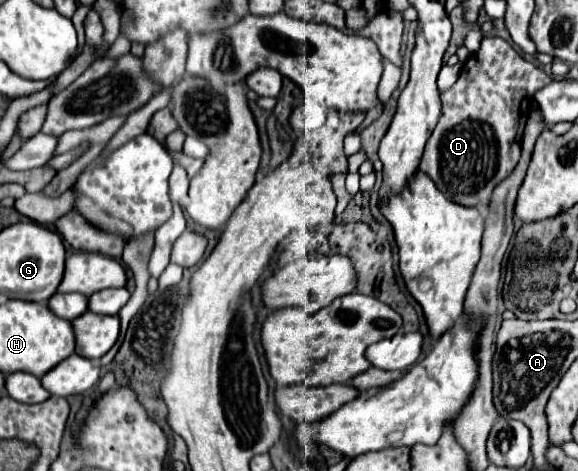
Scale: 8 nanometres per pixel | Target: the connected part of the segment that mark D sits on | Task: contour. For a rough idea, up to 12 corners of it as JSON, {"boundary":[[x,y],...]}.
{"boundary":[[483,37],[421,169],[457,205],[487,201],[517,165],[527,109],[551,83]]}

